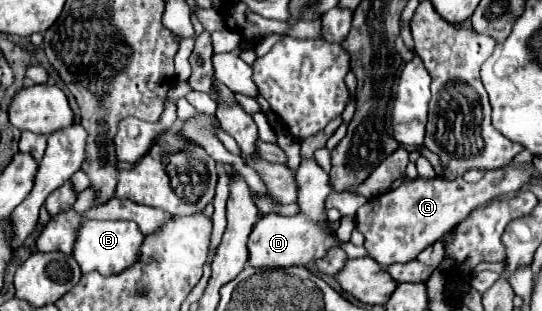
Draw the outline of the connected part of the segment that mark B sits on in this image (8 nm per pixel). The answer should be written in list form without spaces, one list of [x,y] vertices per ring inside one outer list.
[[[81,220],[81,228],[77,228],[73,258],[81,266],[81,272],[99,270],[101,274],[117,274],[125,270],[129,264],[137,262],[139,246],[143,242],[143,234],[133,222],[125,220]]]

